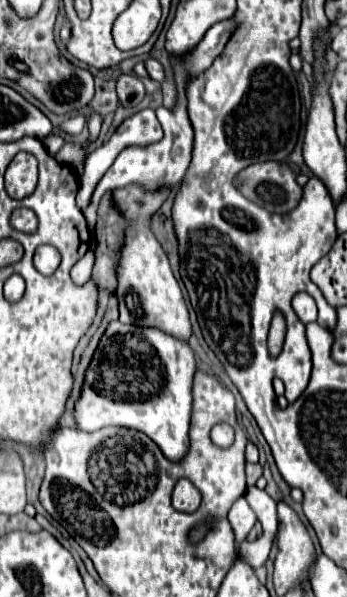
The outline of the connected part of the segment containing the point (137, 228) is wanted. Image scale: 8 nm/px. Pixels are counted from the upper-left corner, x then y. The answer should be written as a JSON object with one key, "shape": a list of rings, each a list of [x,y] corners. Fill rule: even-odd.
{"shape":[[[125,187],[125,189],[111,191],[115,207],[127,219],[125,237],[121,245],[121,257],[115,269],[117,271],[115,295],[119,299],[119,321],[121,323],[159,327],[167,331],[169,335],[187,341],[191,335],[189,311],[187,311],[183,293],[179,289],[179,283],[173,277],[169,259],[151,231],[151,217],[157,213],[157,209],[167,199],[167,195],[169,195],[169,189],[141,191],[141,187]]]}

